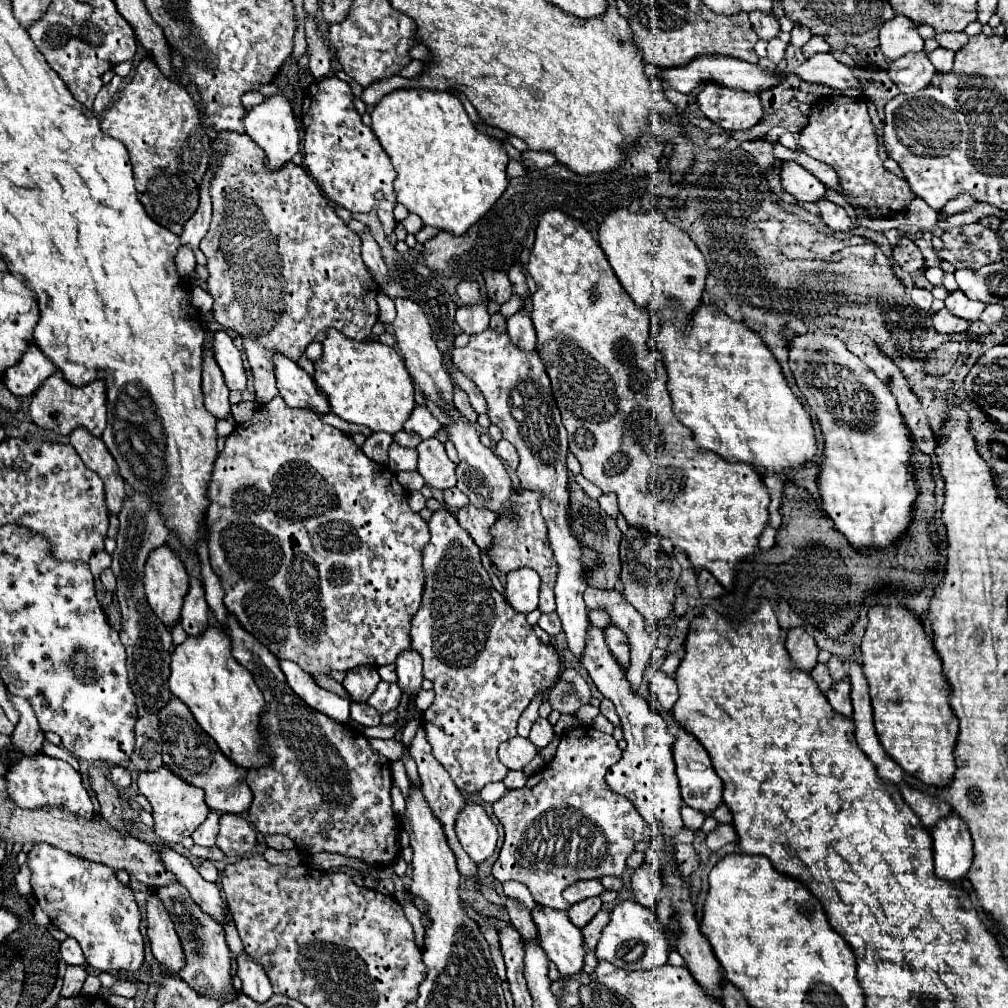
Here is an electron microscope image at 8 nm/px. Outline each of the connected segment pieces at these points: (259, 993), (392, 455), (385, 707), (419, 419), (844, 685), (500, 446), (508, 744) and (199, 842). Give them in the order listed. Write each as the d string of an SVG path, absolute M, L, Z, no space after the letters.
M248 954L238 958L236 974L242 980L242 994L252 998L254 1002L258 1002L258 1004L268 1002L270 996L274 994L268 978L266 978L266 972Z
M392 442L388 448L388 468L392 472L402 472L402 470L416 470L418 462L418 450L416 448L404 448L398 442Z
M380 682L378 688L374 690L374 694L368 698L368 704L372 708L376 708L380 714L384 714L384 712L390 712L390 710L398 708L400 698L402 698L402 692L396 684Z
M414 406L410 418L404 422L404 430L406 432L416 432L422 436L422 440L432 438L438 430L440 430L440 422L432 416L432 412L426 406Z
M842 678L842 682L834 682L826 694L830 706L842 714L852 716L852 702L850 702L850 680Z
M500 440L496 444L496 456L500 460L504 460L512 470L516 470L516 466L518 466L518 452L516 452L516 448L508 440Z
M510 738L500 744L498 756L508 770L522 770L538 754L536 746L528 738Z
M210 812L208 818L194 830L192 840L196 846L206 846L206 848L214 846L216 836L218 836L218 818L220 818L218 812Z

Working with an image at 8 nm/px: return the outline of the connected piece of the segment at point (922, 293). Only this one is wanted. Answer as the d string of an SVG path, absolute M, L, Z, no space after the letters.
M914 288L912 290L912 300L916 302L918 308L922 310L928 310L930 304L932 304L932 294L928 290L920 290L920 288Z

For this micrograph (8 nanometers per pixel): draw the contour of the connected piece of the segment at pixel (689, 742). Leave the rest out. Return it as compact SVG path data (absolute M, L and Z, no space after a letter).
M678 728L678 738L674 742L674 760L676 760L676 774L680 780L684 804L704 812L706 816L712 816L712 812L722 804L722 780L714 772L708 752L698 744L698 740L692 734L688 734L682 728Z

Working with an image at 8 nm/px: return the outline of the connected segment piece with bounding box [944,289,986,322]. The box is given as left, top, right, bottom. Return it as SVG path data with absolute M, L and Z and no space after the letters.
M962 290L951 292L944 301L945 307L958 318L964 318L968 322L976 322L980 318L980 314L984 312L986 304L982 302L974 302L970 298L966 298L966 294L962 294Z

